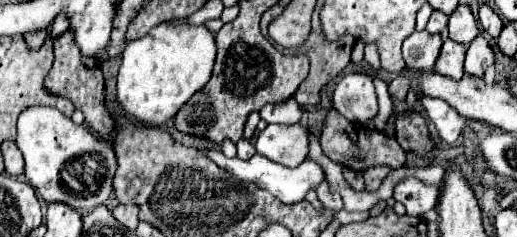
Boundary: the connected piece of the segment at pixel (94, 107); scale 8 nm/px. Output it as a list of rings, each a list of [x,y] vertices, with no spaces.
[[[65,32],[61,38],[55,40],[55,54],[65,54],[65,58],[63,56],[57,56],[55,58],[53,68],[49,70],[49,74],[45,78],[47,90],[53,92],[53,94],[57,94],[57,96],[69,98],[73,102],[73,106],[79,112],[83,112],[85,126],[91,132],[95,132],[101,138],[103,136],[109,136],[113,132],[113,128],[115,128],[115,122],[113,122],[113,118],[111,118],[111,114],[109,114],[109,110],[105,106],[105,82],[103,73],[98,67],[99,64],[93,62],[93,60],[87,60],[87,66],[91,66],[91,69],[86,67],[83,58],[81,58],[79,48],[73,42],[71,32]]]

